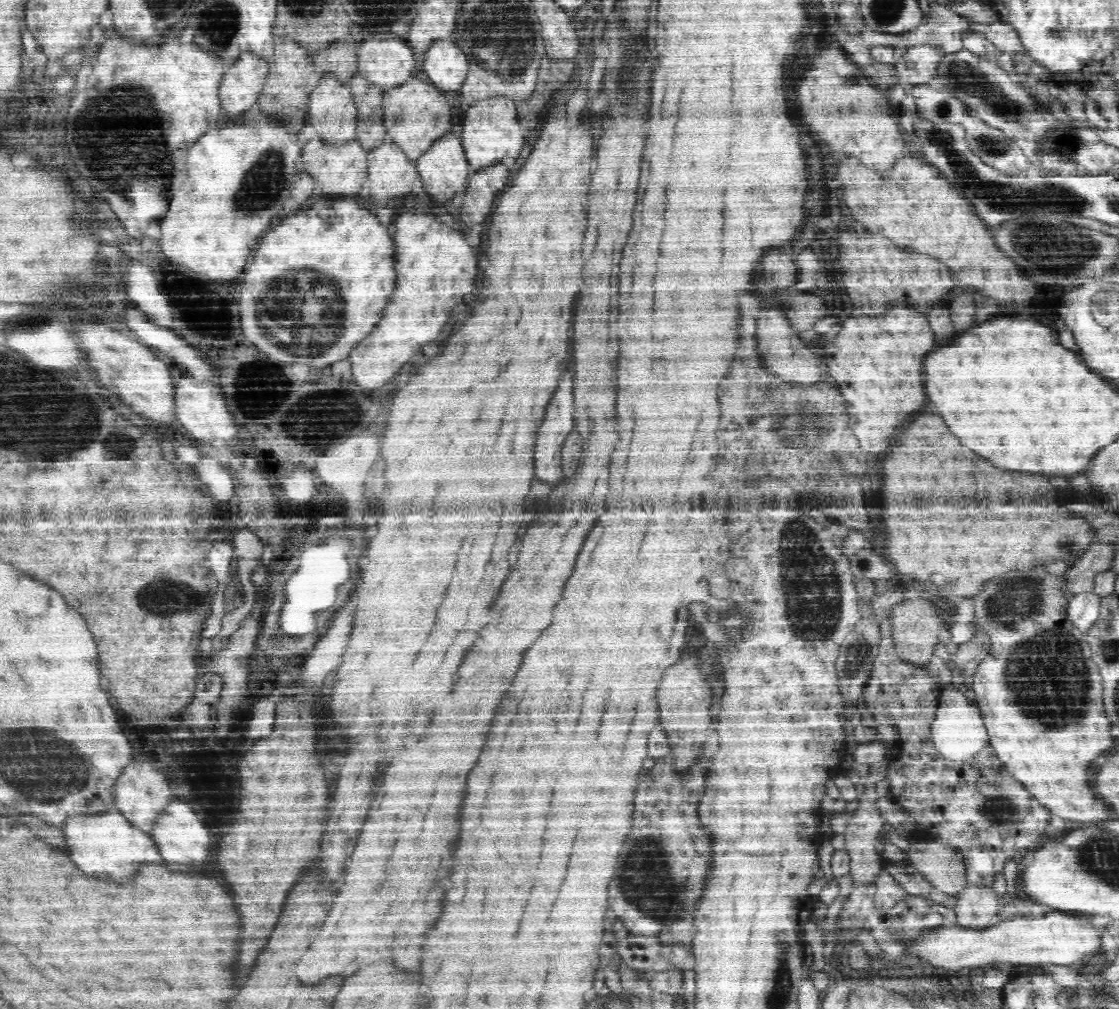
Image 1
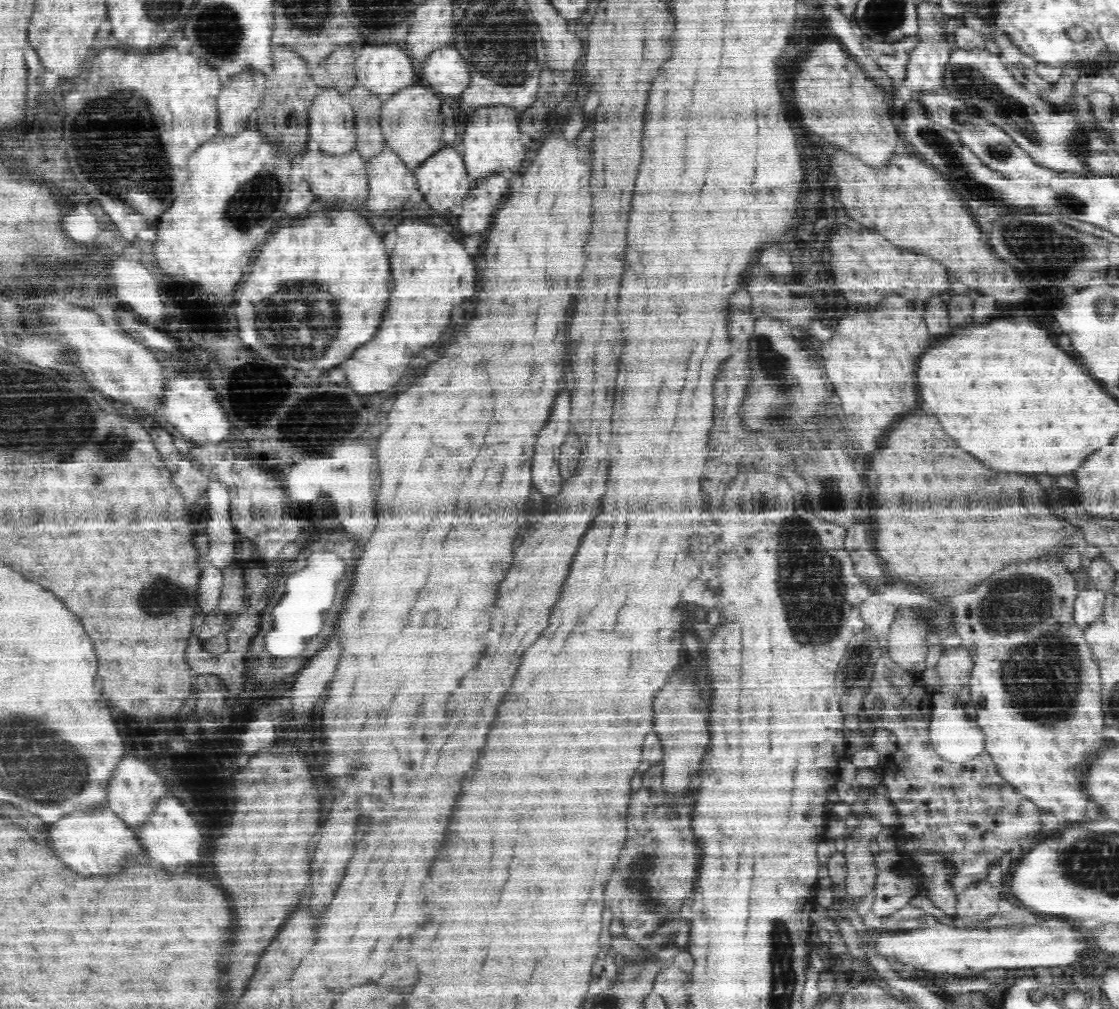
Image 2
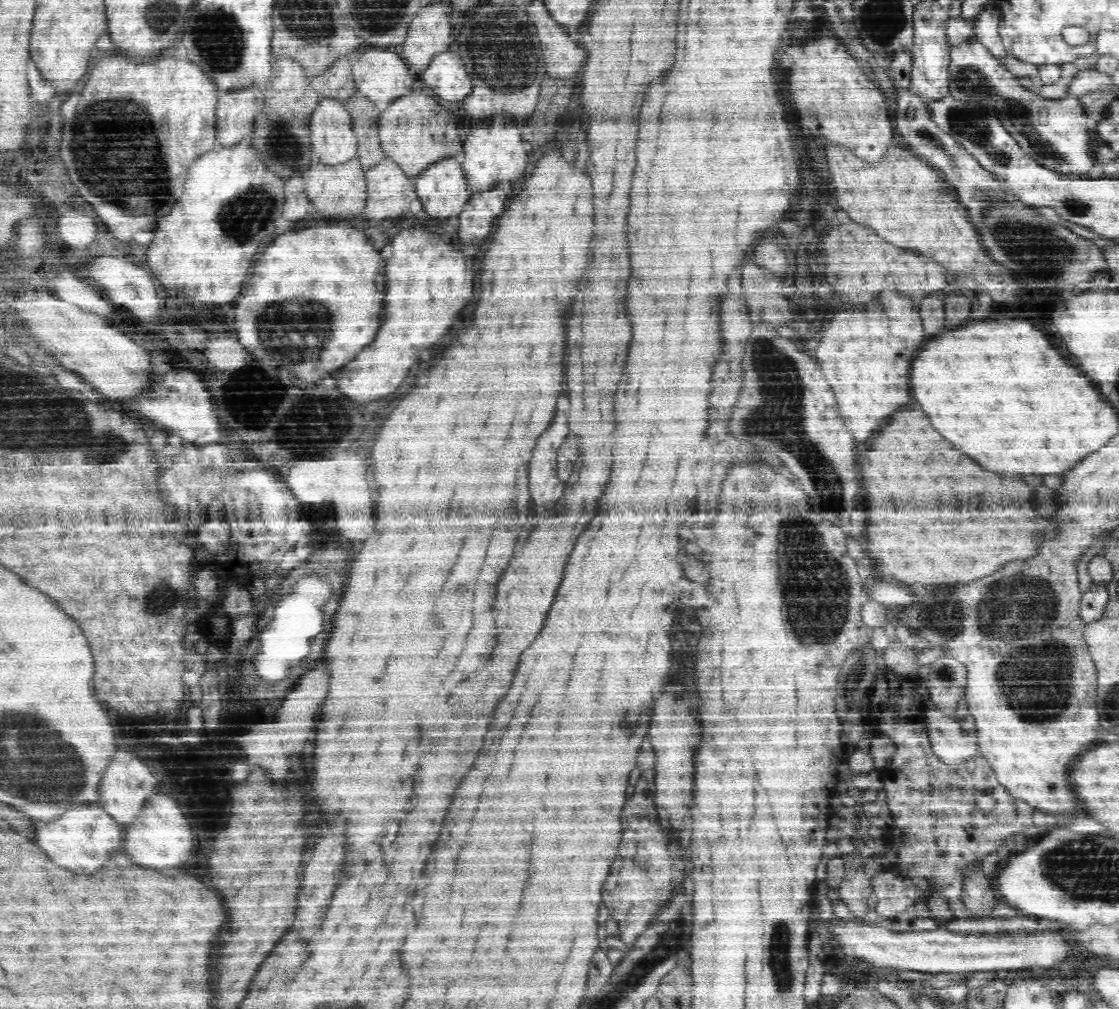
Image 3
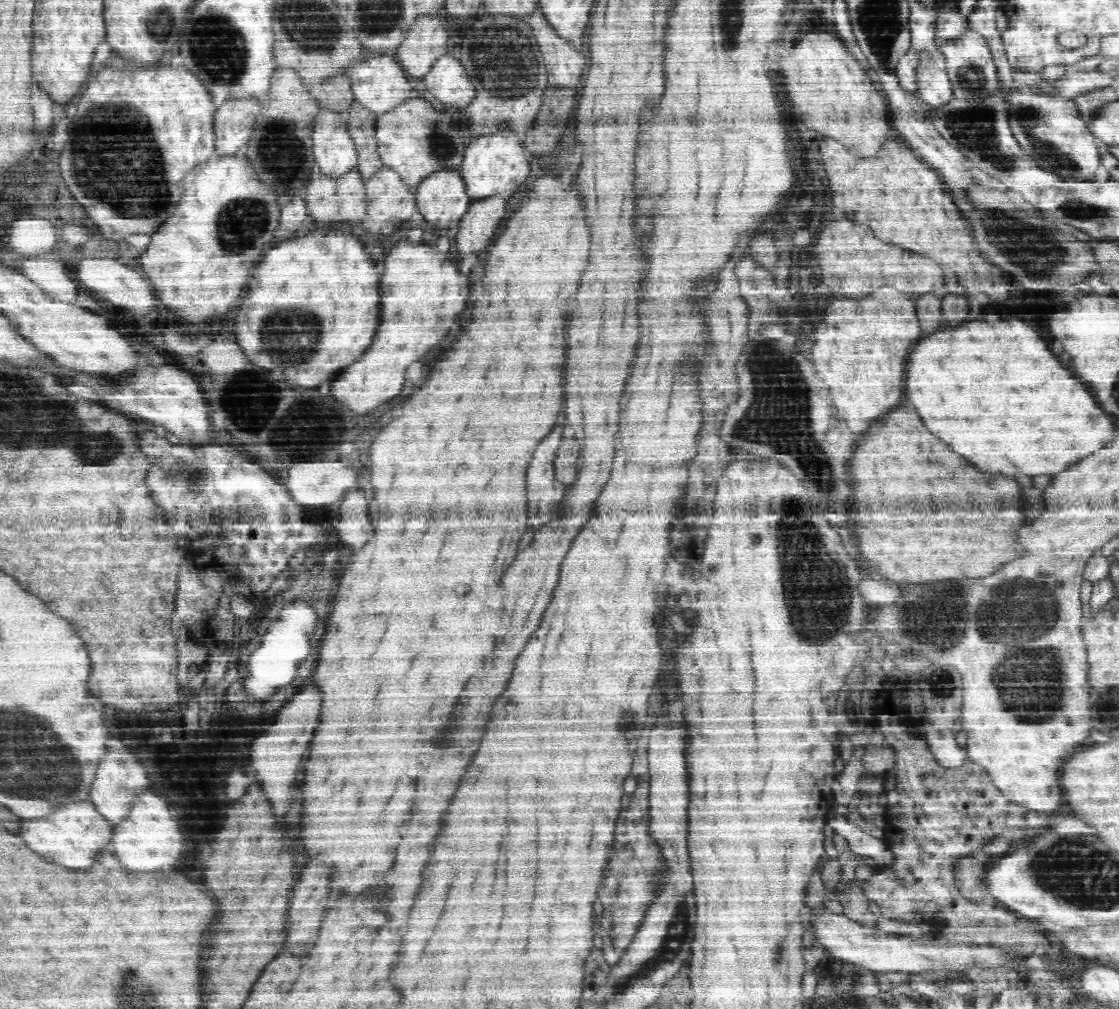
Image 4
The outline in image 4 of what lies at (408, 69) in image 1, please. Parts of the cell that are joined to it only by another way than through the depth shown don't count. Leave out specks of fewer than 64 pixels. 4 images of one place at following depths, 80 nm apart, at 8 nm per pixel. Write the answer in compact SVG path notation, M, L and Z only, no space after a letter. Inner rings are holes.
M393 51L372 53L372 58L358 60L350 66L348 71L350 79L352 79L352 91L355 98L364 102L368 109L376 111L379 115L398 107L402 100L412 96L411 76Z

